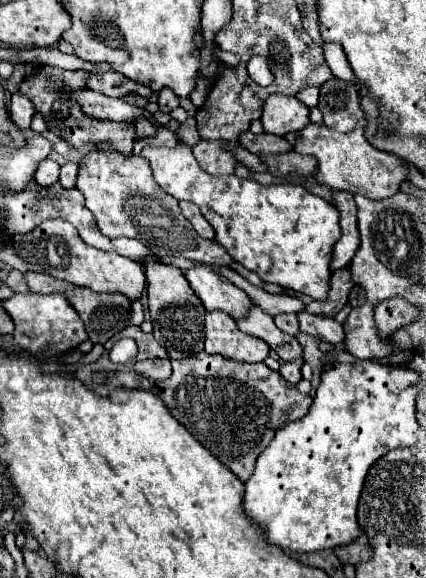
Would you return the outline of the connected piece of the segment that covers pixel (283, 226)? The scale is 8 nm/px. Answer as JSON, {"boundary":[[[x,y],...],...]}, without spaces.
{"boundary":[[[178,143],[174,149],[144,147],[140,155],[148,159],[156,183],[166,193],[170,193],[178,201],[180,199],[192,201],[202,209],[202,215],[216,231],[216,241],[226,247],[226,251],[234,261],[254,271],[266,283],[276,283],[284,289],[310,295],[312,299],[326,299],[328,281],[332,275],[330,273],[332,247],[340,239],[338,211],[332,203],[306,191],[302,185],[292,185],[292,183],[262,185],[254,179],[240,179],[236,175],[210,175],[198,165],[196,157],[192,155],[192,149],[182,143]]]}

